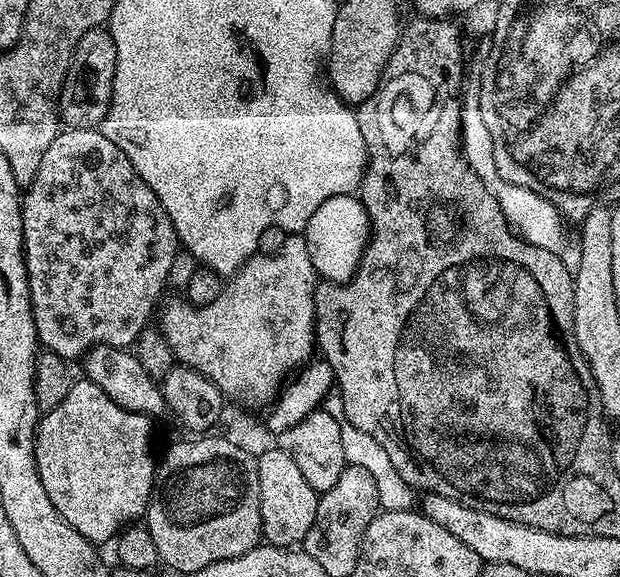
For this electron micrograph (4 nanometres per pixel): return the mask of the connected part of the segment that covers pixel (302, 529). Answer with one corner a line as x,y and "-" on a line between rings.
273,448
257,457
258,480
260,481
260,515
262,516
262,538
267,545
296,548
303,543
306,532
310,532
310,524
314,524
319,497
306,479
298,464
290,460
286,451

